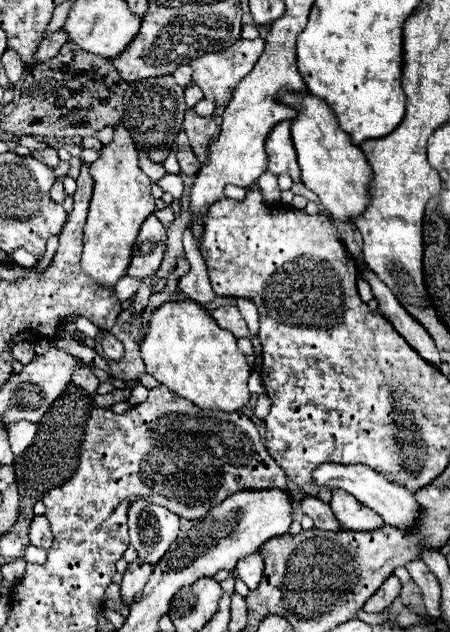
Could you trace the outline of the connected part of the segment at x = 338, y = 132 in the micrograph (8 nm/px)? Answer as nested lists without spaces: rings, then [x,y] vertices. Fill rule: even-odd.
[[[281,92],[279,100],[287,102],[289,106],[297,108],[299,114],[293,120],[291,136],[297,150],[297,160],[301,166],[301,178],[303,184],[315,192],[327,212],[327,216],[337,222],[349,226],[353,232],[357,232],[355,218],[361,216],[371,204],[369,186],[373,182],[373,170],[367,164],[367,158],[363,150],[353,144],[351,136],[343,132],[331,112],[321,100],[313,96],[295,96],[291,92]]]

